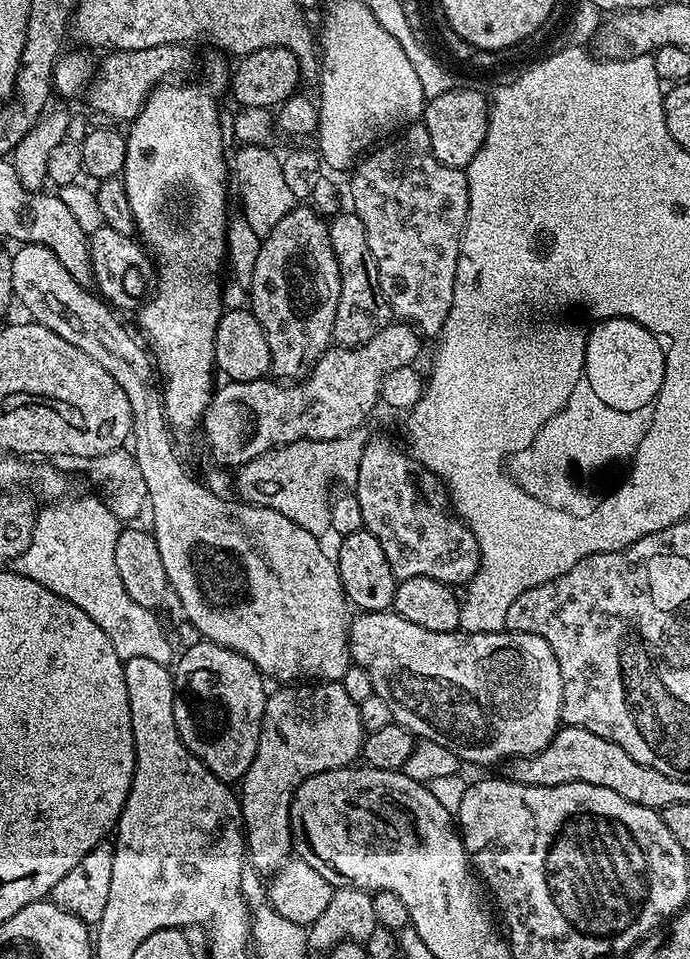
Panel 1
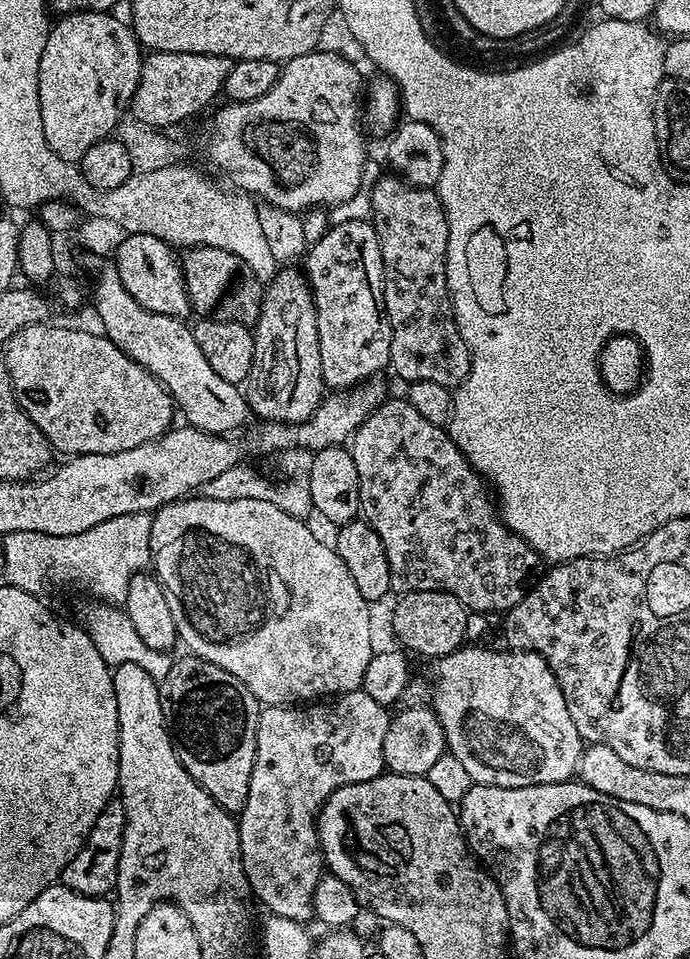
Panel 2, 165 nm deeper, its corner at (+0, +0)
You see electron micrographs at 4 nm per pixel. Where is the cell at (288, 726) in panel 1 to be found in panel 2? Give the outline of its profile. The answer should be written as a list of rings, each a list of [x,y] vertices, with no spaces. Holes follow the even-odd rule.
[[[363,690],[342,692],[323,702],[303,706],[268,706],[261,711],[256,731],[254,770],[250,774],[250,794],[246,806],[238,814],[240,853],[251,895],[261,900],[271,915],[301,922],[313,919],[312,899],[326,865],[316,833],[320,808],[342,786],[354,782],[370,782],[385,775],[382,746],[390,712],[385,705],[374,702]]]

